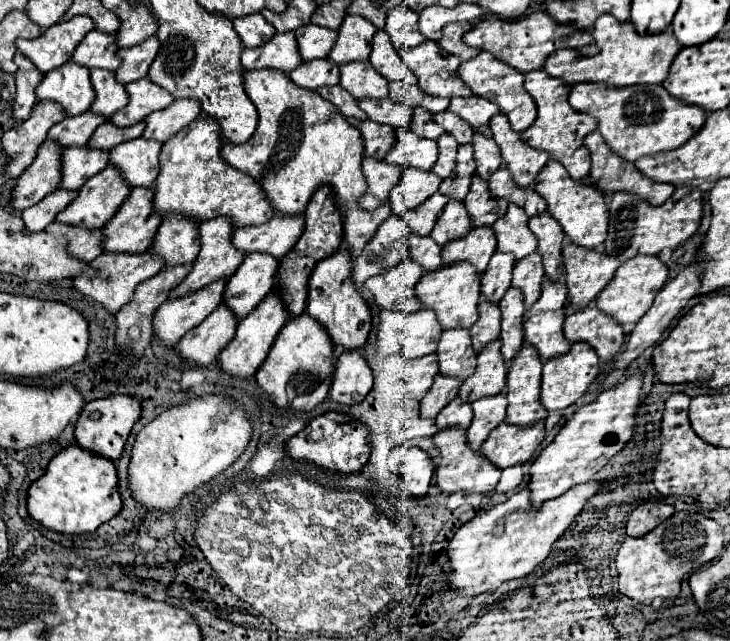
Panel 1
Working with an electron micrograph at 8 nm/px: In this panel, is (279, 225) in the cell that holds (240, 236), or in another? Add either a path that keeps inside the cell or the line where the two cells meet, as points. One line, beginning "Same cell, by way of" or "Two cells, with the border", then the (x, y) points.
Same cell, by way of (252, 233)

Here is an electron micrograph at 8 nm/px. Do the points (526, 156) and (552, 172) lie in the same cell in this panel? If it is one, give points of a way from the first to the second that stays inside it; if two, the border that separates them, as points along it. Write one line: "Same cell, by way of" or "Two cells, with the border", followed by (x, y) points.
Two cells, with the border (531, 187), (540, 170), (551, 159)

